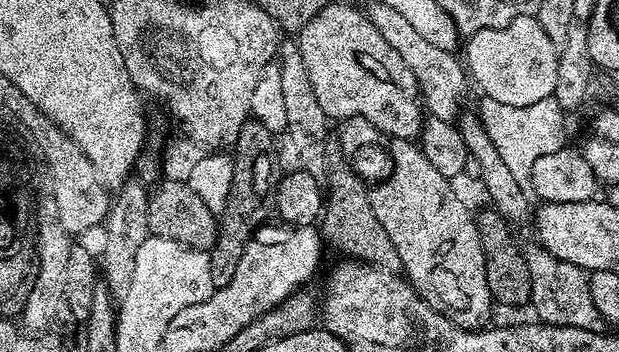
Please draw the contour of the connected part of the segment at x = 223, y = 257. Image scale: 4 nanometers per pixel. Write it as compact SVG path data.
M256 120L245 122L237 137L235 153L232 155L234 179L231 180L230 195L227 196L226 206L219 213L217 239L212 250L208 251L211 260L211 284L214 290L231 284L231 276L235 272L241 253L245 250L245 243L252 239L253 231L270 221L274 213L272 193L278 170L277 146L273 142L276 142L275 135Z

